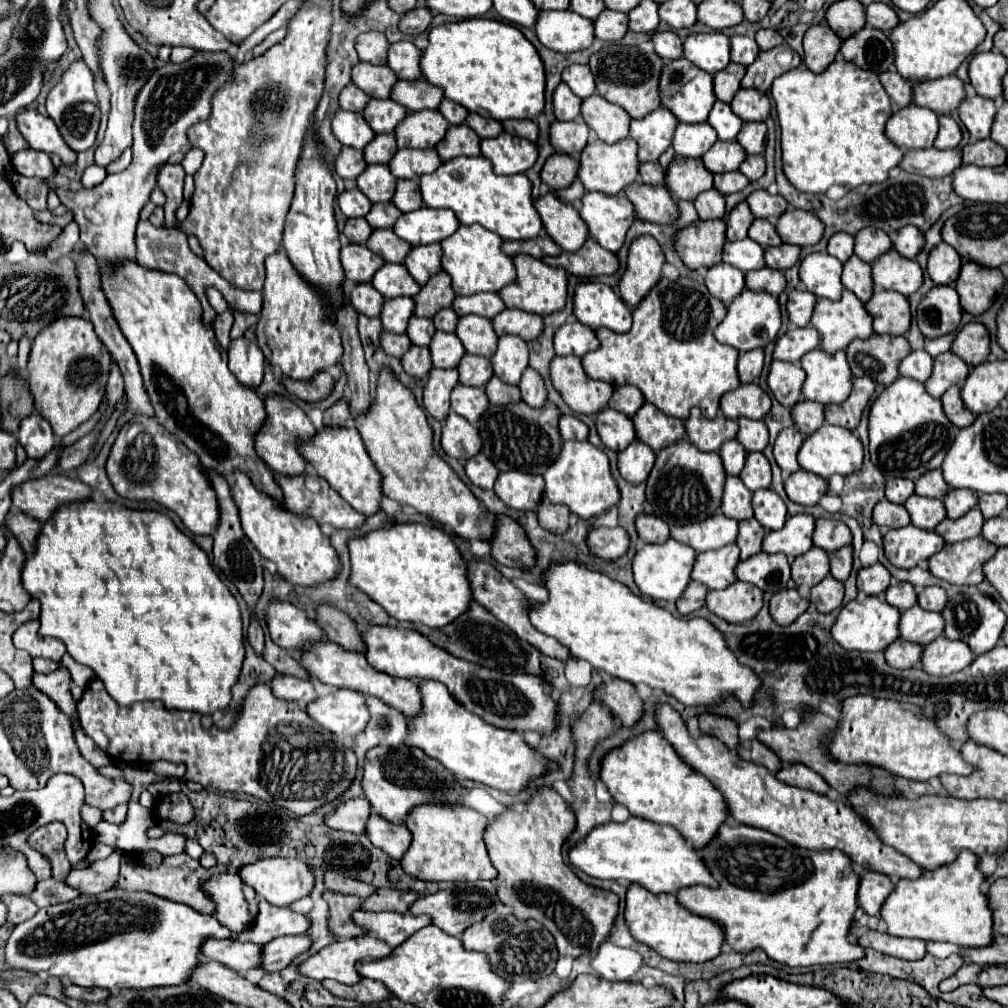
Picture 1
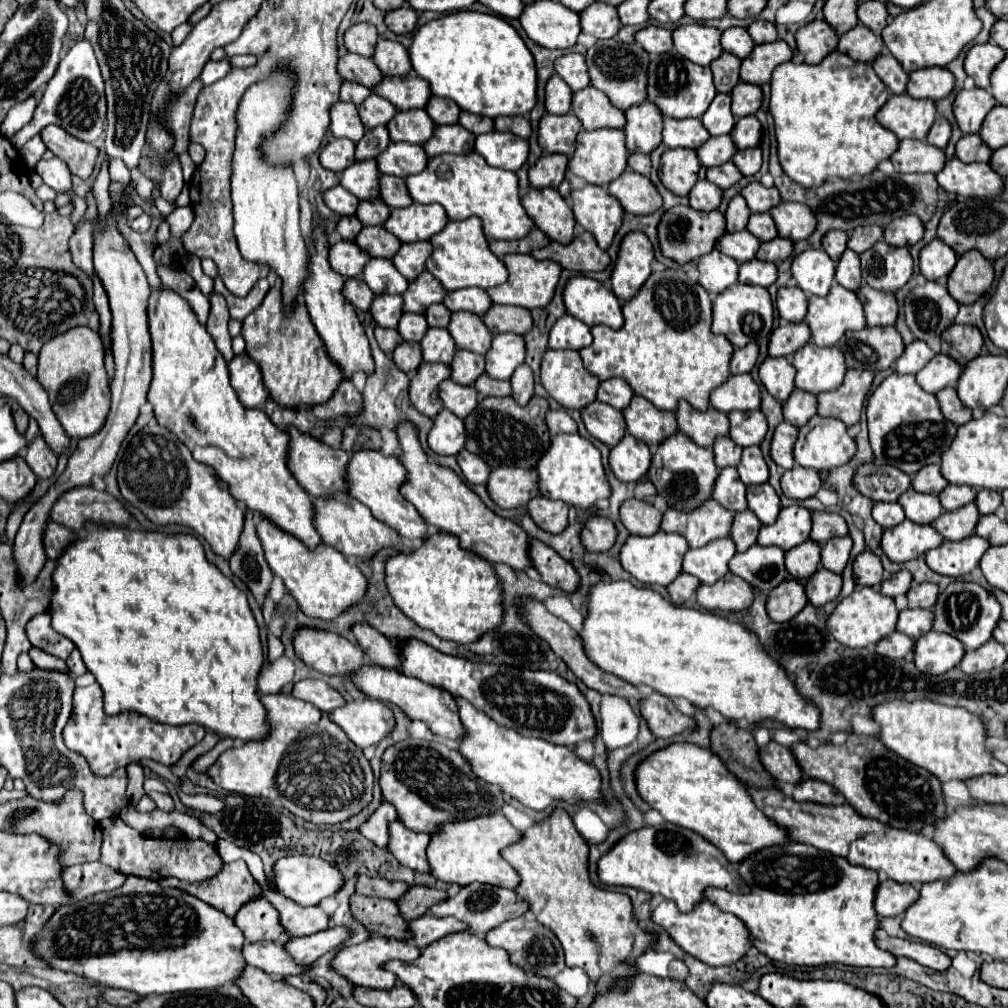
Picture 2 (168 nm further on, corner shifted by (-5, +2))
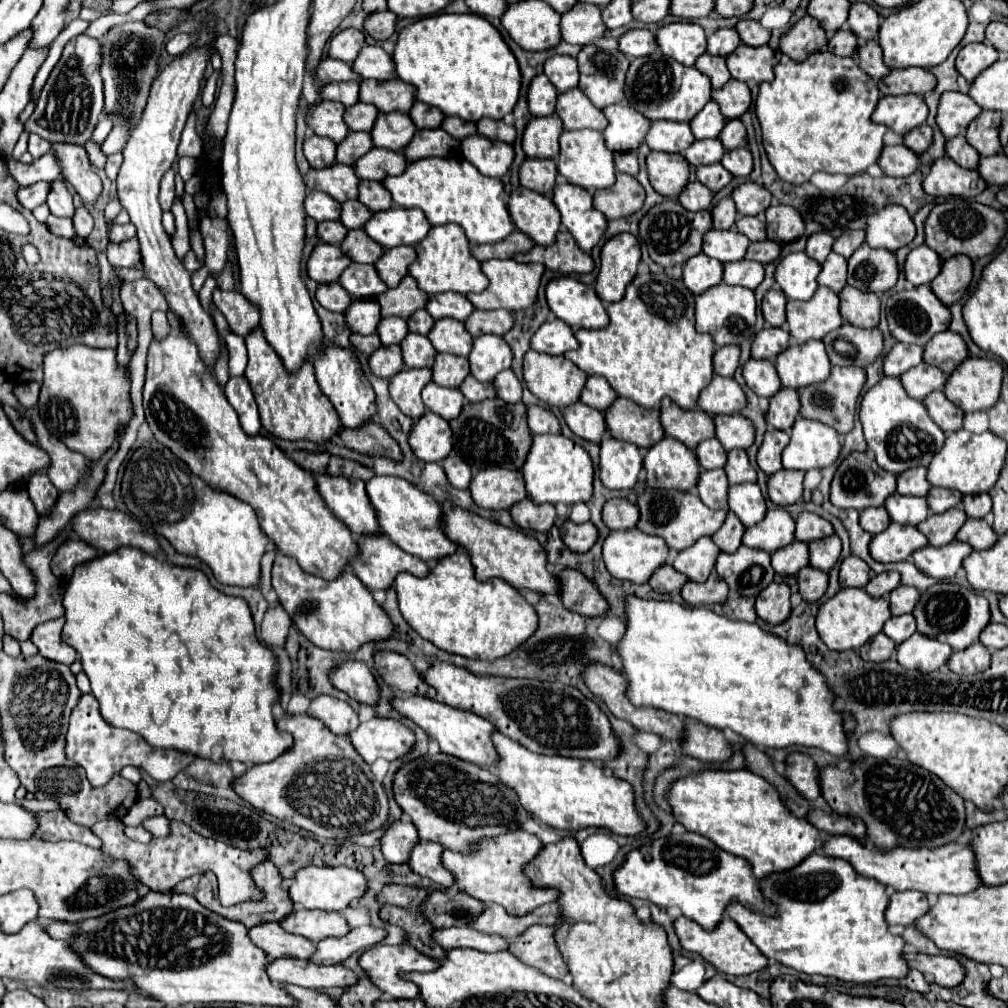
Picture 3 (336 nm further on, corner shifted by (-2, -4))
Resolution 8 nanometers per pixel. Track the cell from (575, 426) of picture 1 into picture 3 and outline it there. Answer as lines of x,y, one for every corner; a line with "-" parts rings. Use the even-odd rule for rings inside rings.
527,406
527,420
533,434
561,434
557,416
541,406

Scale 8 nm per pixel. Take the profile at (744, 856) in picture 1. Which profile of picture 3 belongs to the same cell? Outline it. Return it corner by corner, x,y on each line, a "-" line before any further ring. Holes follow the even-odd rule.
809,854
793,870
765,876
759,888
777,906
777,916
753,914
737,902
729,904
725,914
741,926
771,962
805,974
835,976
837,980
857,984
907,976
909,966
901,958
905,942
901,936
889,934
883,918
889,902
885,886
857,874
849,862

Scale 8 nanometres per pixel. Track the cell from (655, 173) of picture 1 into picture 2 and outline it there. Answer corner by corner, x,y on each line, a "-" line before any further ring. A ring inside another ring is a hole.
630,154
628,156
628,166
632,170
636,170
638,174
648,176
650,174
650,156
646,156
646,154

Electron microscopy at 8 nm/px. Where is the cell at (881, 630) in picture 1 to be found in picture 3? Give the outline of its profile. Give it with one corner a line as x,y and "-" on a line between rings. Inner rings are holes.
841,588
821,606
817,614
817,632
831,650
857,650
877,636
889,618
891,610
887,598
871,598
863,588

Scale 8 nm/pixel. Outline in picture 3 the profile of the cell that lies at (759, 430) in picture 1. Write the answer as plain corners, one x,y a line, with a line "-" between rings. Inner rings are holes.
741,414
731,416
713,416
715,436
729,452
733,448
749,448
755,440
755,426
749,418

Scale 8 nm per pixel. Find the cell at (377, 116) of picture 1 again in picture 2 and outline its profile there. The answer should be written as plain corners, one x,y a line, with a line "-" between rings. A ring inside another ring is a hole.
370,94
358,106
358,114
360,114
360,120
362,120
362,124
366,128
376,128
376,126
388,124
390,118
392,118
392,114
396,114
396,108
386,98

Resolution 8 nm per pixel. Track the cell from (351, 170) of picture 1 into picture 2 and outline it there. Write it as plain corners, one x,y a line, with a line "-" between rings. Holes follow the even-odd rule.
330,138
324,146
324,152
320,152
320,164
336,174
340,174
340,170
344,170
344,166
350,166
352,162
354,142
348,138

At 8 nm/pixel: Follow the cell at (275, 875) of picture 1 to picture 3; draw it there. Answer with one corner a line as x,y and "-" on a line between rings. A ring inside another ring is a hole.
305,866
295,872
289,896
301,908
319,908
319,910
343,910
351,900
359,900
365,892
365,876
353,868
327,868
327,866

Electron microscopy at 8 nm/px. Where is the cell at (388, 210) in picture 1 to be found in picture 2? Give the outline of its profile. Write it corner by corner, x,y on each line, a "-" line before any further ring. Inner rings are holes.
364,200
358,204
356,216
364,226
374,226
374,224
384,224
390,214
390,208
382,200

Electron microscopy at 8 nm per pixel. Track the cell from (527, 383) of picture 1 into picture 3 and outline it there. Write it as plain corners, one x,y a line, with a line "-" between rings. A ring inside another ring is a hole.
503,370
497,374
497,378
493,380
495,384
495,390
497,390
497,396
509,404
515,404
515,402
521,402
521,382
517,380
515,372
513,370

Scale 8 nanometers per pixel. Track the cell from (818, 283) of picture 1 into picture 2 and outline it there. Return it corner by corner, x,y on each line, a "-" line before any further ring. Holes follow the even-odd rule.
804,250
802,254
796,254
792,260
792,278
796,280
796,286
804,290
804,294
824,296
828,294
832,282
834,282
834,260
824,250

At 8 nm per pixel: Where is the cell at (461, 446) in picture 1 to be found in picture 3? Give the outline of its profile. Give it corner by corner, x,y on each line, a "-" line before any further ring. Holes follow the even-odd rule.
425,412
425,416
415,422
409,434
409,444
415,456
423,462
445,460
453,448
449,422
445,422
435,412

